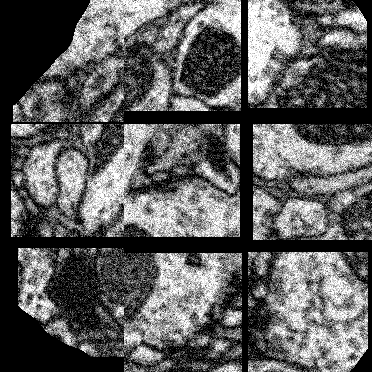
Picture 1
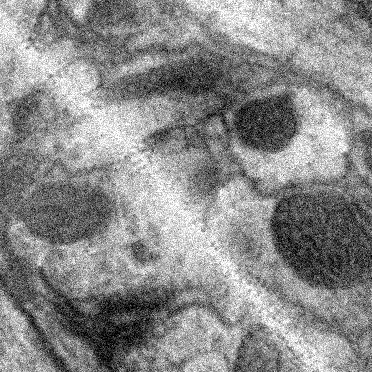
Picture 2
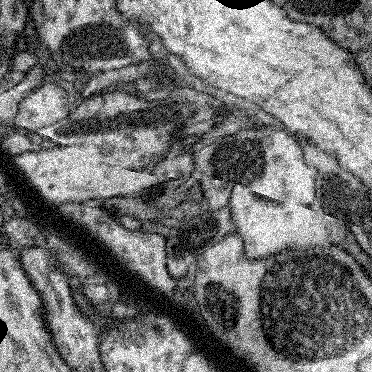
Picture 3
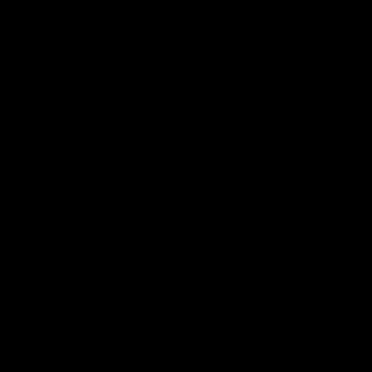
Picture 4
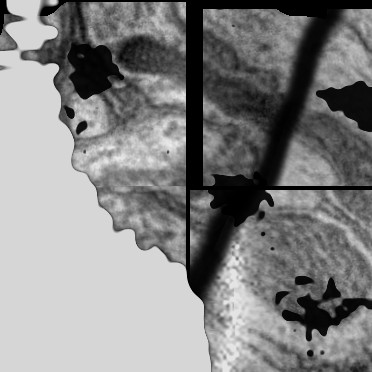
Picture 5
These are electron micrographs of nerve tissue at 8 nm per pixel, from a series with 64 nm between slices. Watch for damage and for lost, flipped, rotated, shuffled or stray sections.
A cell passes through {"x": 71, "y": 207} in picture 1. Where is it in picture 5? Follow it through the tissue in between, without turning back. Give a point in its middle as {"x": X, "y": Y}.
{"x": 88, "y": 116}

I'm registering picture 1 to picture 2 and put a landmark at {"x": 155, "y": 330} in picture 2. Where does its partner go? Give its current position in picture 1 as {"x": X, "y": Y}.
{"x": 268, "y": 300}

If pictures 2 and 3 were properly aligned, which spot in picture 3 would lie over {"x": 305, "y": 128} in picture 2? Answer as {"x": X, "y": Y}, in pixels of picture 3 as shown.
{"x": 276, "y": 171}

